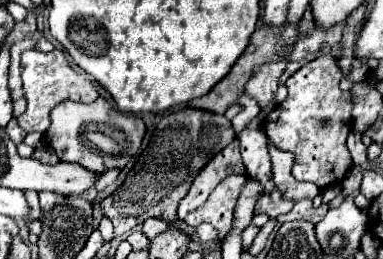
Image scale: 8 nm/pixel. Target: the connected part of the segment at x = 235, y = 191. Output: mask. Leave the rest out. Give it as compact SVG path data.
M227 175L211 193L209 201L199 207L197 211L189 213L184 221L187 225L199 225L203 221L211 223L217 229L217 241L223 243L225 237L231 233L233 229L233 221L235 221L235 207L241 195L241 189L247 183L247 175Z

